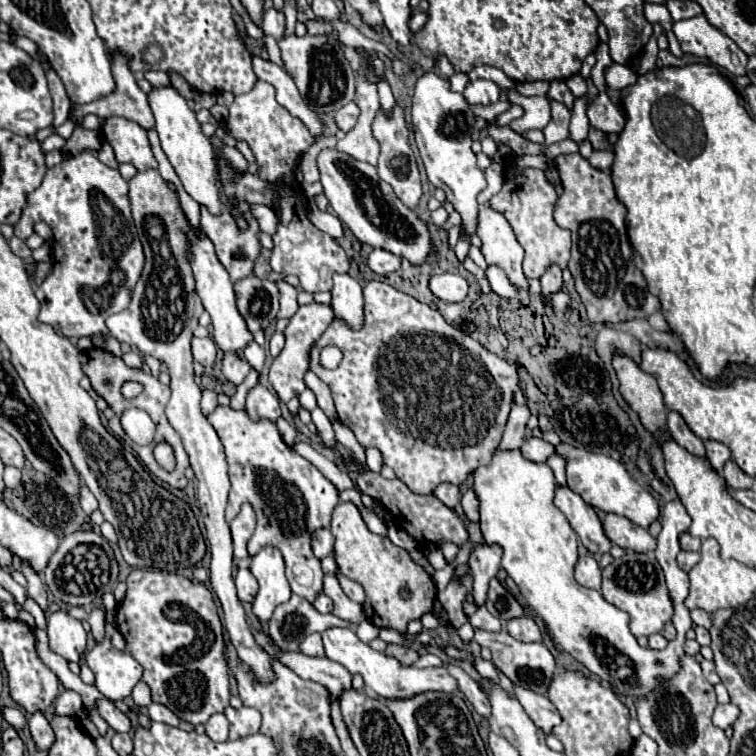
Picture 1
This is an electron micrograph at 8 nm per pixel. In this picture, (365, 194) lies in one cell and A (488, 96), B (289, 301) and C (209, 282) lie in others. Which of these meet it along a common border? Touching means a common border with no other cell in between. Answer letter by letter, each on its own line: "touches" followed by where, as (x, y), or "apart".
A: apart
B: apart
C: apart

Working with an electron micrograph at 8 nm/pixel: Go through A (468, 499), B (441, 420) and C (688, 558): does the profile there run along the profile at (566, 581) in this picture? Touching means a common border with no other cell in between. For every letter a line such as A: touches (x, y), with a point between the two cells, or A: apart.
A: touches (476, 500)
B: touches (484, 464)
C: touches (678, 565)

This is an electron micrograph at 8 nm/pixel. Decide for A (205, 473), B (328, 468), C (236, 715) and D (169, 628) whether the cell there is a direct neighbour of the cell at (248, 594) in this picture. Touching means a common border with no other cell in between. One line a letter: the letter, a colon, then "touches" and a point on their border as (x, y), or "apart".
A: touches (235, 587)
B: apart
C: apart
D: apart

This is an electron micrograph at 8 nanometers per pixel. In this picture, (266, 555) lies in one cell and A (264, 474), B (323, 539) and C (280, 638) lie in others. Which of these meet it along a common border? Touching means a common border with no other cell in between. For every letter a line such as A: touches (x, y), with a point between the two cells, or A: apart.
A: touches (283, 561)
B: apart
C: touches (278, 605)

